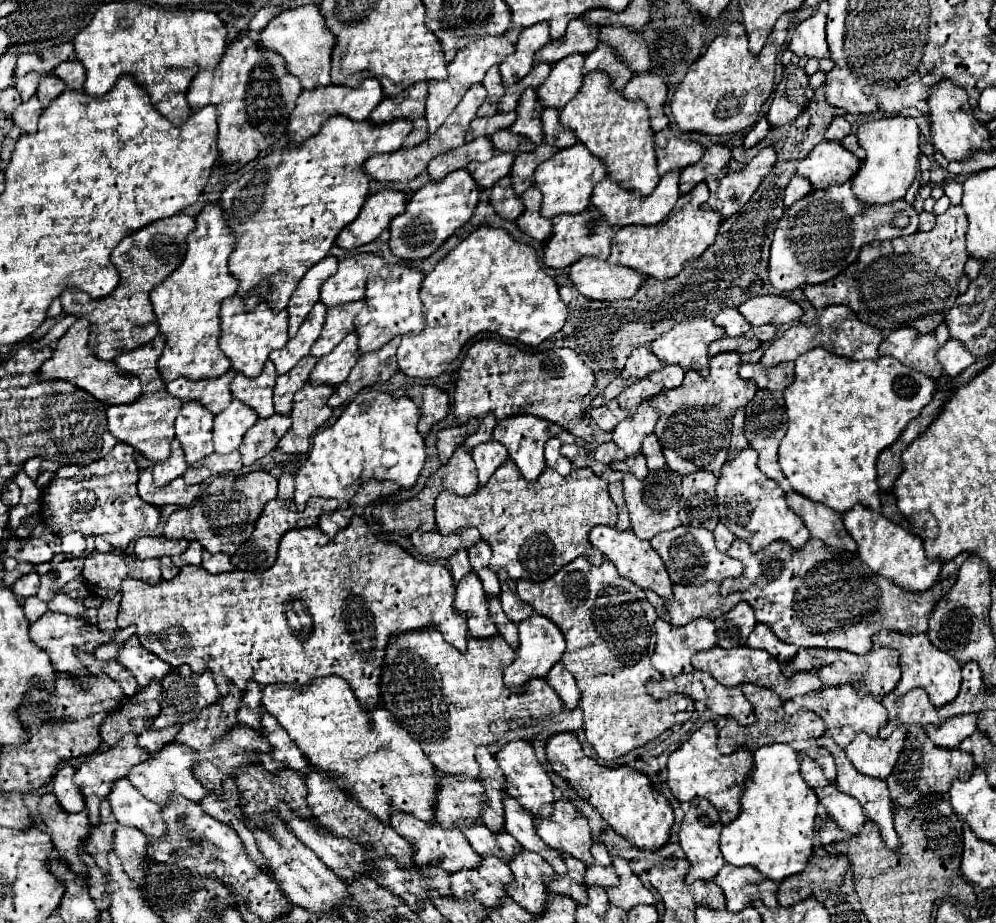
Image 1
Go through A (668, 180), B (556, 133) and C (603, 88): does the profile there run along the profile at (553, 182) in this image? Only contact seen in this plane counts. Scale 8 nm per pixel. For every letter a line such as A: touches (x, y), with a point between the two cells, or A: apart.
A: touches (593, 189)
B: touches (567, 147)
C: touches (594, 156)

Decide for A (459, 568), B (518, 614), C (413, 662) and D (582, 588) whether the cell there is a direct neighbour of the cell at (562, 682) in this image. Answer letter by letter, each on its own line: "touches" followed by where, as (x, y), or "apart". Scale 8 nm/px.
A: apart
B: apart
C: touches (555, 692)
D: touches (575, 681)

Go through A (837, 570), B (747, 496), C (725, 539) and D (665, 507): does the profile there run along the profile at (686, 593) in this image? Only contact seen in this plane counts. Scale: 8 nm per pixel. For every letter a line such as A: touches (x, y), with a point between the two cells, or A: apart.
A: touches (730, 593)
B: apart
C: apart
D: apart

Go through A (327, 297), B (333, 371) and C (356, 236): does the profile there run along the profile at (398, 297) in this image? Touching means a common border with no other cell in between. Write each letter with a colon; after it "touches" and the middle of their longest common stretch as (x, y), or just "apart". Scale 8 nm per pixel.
A: touches (369, 279)
B: touches (357, 342)
C: apart

